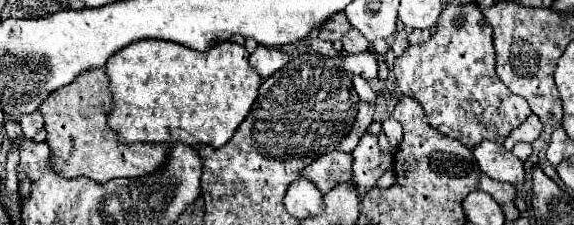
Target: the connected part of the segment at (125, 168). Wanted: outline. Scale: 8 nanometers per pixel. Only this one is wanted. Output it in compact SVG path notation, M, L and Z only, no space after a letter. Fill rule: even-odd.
M90 69L76 77L70 85L50 93L40 105L44 117L44 129L48 131L46 143L52 149L52 167L62 177L88 177L98 183L106 183L118 177L144 177L152 175L166 163L170 147L120 143L114 129L108 125L108 112L112 109L112 93L108 89L108 77L104 69Z

